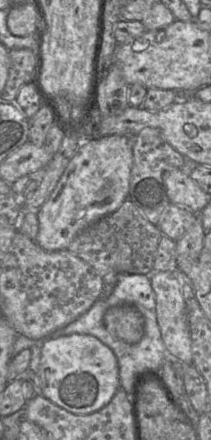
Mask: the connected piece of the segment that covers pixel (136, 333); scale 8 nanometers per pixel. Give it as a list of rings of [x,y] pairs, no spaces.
[[[132,304],[108,308],[104,314],[103,322],[113,337],[128,344],[138,343],[145,333],[144,316]]]

